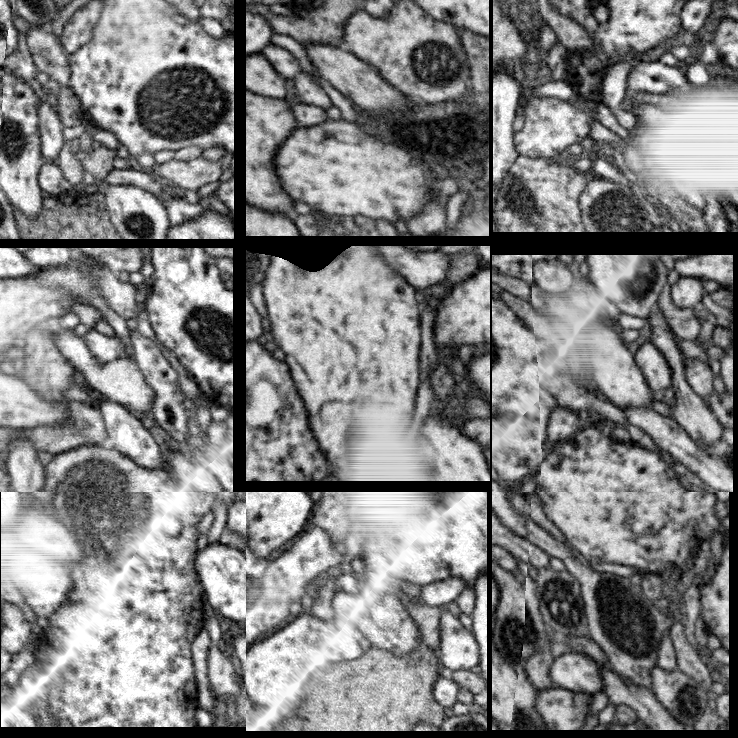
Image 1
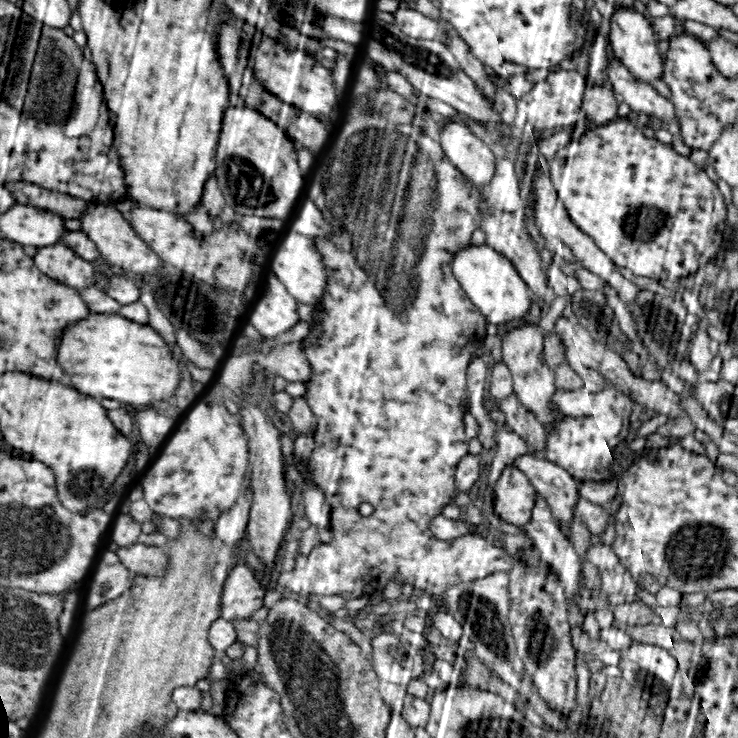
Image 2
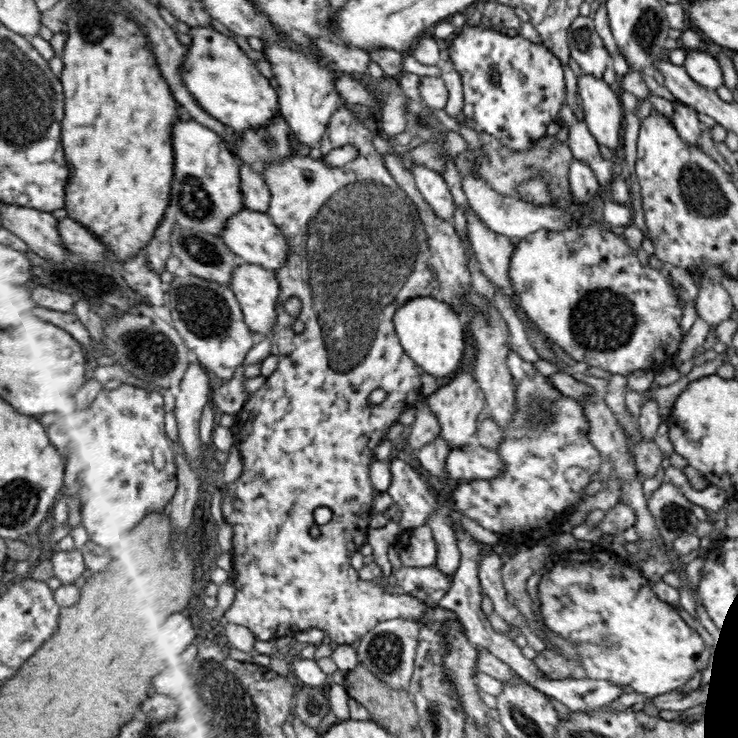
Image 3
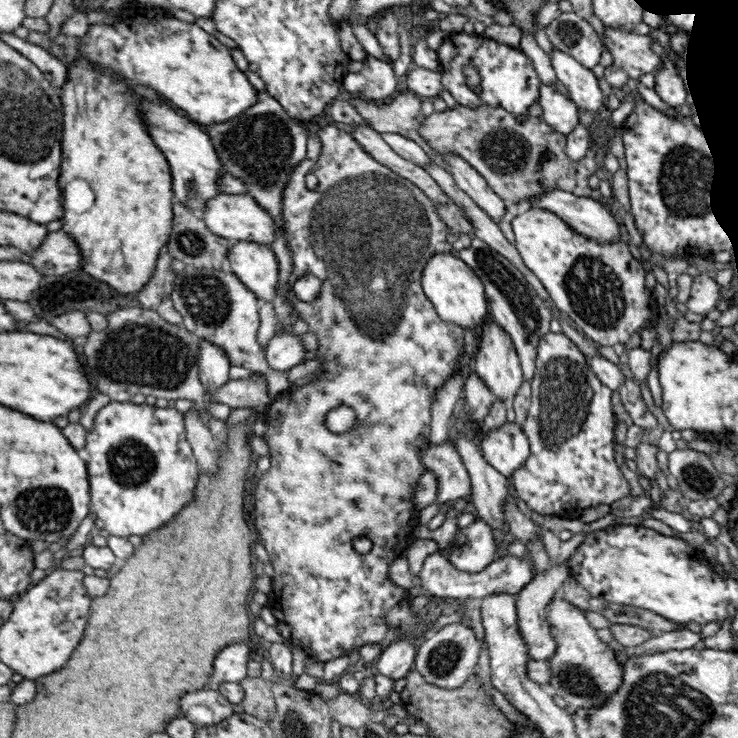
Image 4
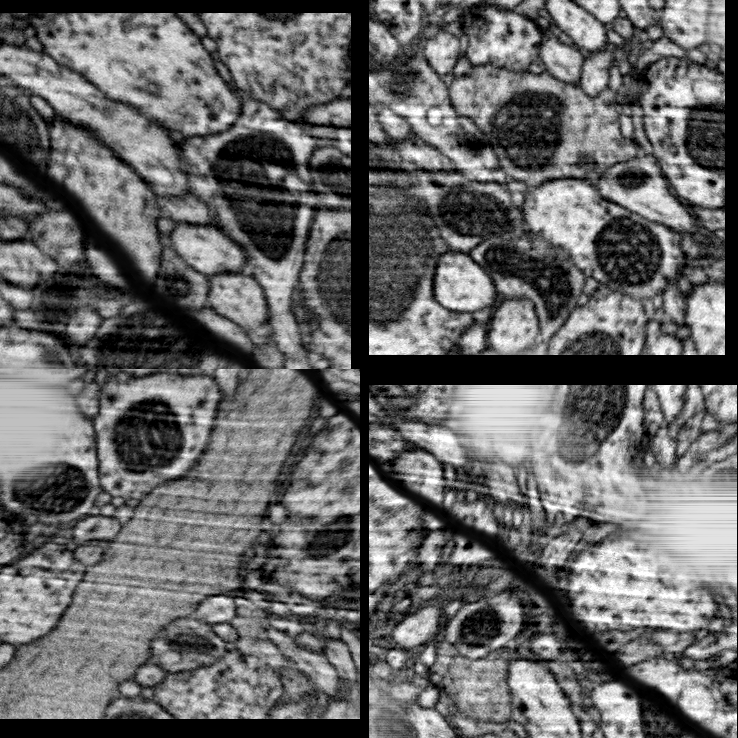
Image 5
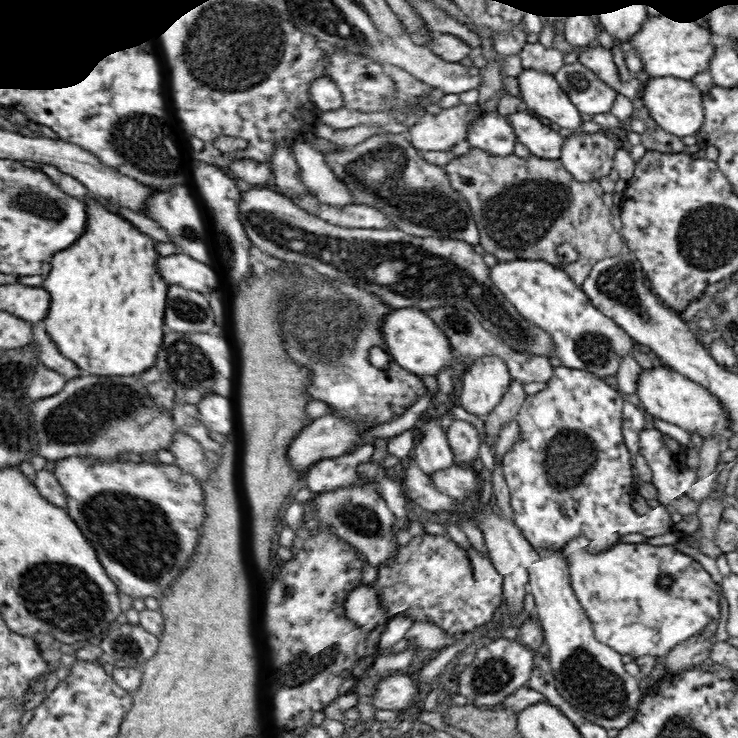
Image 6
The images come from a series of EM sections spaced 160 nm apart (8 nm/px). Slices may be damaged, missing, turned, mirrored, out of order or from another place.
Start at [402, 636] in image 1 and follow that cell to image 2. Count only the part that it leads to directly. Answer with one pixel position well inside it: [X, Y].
[143, 559]

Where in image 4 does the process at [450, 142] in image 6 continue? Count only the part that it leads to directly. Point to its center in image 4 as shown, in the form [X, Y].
[424, 83]

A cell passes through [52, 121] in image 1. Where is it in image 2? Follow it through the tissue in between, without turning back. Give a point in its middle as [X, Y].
[554, 548]

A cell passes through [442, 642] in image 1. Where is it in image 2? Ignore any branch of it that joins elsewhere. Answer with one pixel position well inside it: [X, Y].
[242, 595]

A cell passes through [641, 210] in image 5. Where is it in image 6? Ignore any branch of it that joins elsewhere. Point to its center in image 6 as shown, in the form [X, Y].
[616, 286]

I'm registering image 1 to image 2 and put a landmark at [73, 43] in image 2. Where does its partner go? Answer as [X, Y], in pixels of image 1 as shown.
[262, 343]

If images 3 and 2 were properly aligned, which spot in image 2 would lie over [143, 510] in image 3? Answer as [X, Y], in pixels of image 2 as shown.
[206, 480]

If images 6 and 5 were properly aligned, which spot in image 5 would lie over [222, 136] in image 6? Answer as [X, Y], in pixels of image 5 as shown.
[270, 73]

